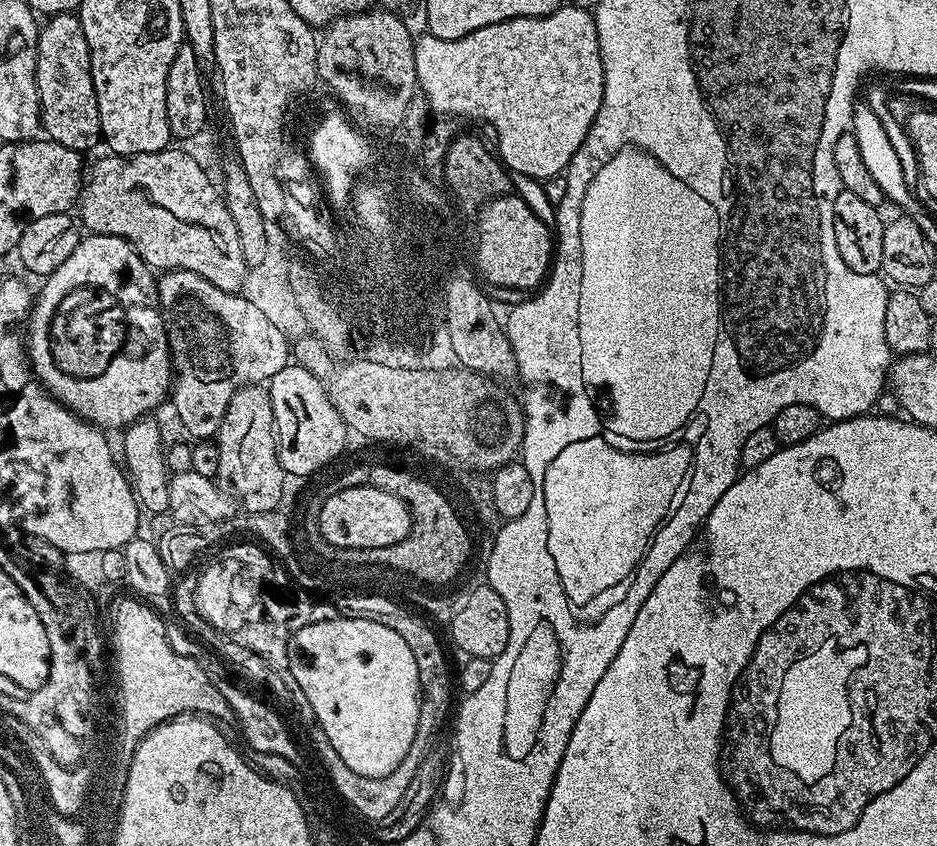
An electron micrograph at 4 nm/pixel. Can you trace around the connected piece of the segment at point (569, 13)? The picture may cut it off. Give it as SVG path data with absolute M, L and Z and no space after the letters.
M571 2L555 8L545 16L527 16L526 18L510 18L502 22L494 22L490 26L482 26L470 34L466 34L457 40L446 38L434 38L423 35L415 41L414 66L416 67L416 83L419 91L428 99L432 108L437 108L439 115L444 118L461 118L469 116L472 120L485 120L496 131L496 140L500 143L498 156L505 168L513 173L521 172L524 176L533 176L537 182L549 180L552 176L559 176L571 165L574 154L578 154L578 146L586 138L594 118L600 115L600 107L603 106L602 94L604 93L604 67L602 66L602 54L598 46L598 30L596 29L596 17L589 9L576 8Z

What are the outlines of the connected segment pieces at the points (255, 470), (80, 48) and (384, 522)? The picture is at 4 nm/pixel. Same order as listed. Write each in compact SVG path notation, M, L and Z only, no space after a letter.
M248 384L240 388L230 398L224 411L219 433L214 440L214 443L220 447L219 479L226 485L227 491L236 497L244 512L273 511L277 507L276 503L284 496L286 473L280 464L280 455L276 449L275 426L270 394L264 384Z
M62 12L41 27L36 51L36 85L40 99L40 122L47 139L81 154L101 143L98 98L94 90L90 50L82 34L79 15Z
M367 483L341 490L327 499L325 506L322 507L318 536L319 539L325 540L329 548L376 548L394 546L402 542L411 530L412 511L404 505L402 498Z

